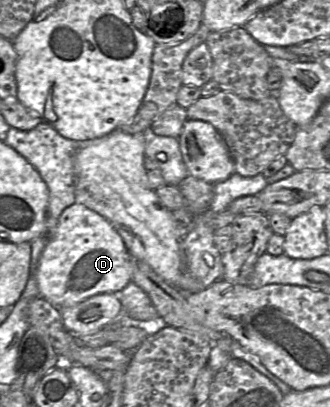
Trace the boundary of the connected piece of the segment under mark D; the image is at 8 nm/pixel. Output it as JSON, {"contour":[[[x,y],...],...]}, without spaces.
{"contour":[[[74,203],[60,215],[55,231],[41,254],[36,279],[40,296],[61,309],[78,304],[97,294],[118,294],[132,281],[132,274],[133,257],[121,235],[103,216],[82,204]]]}

